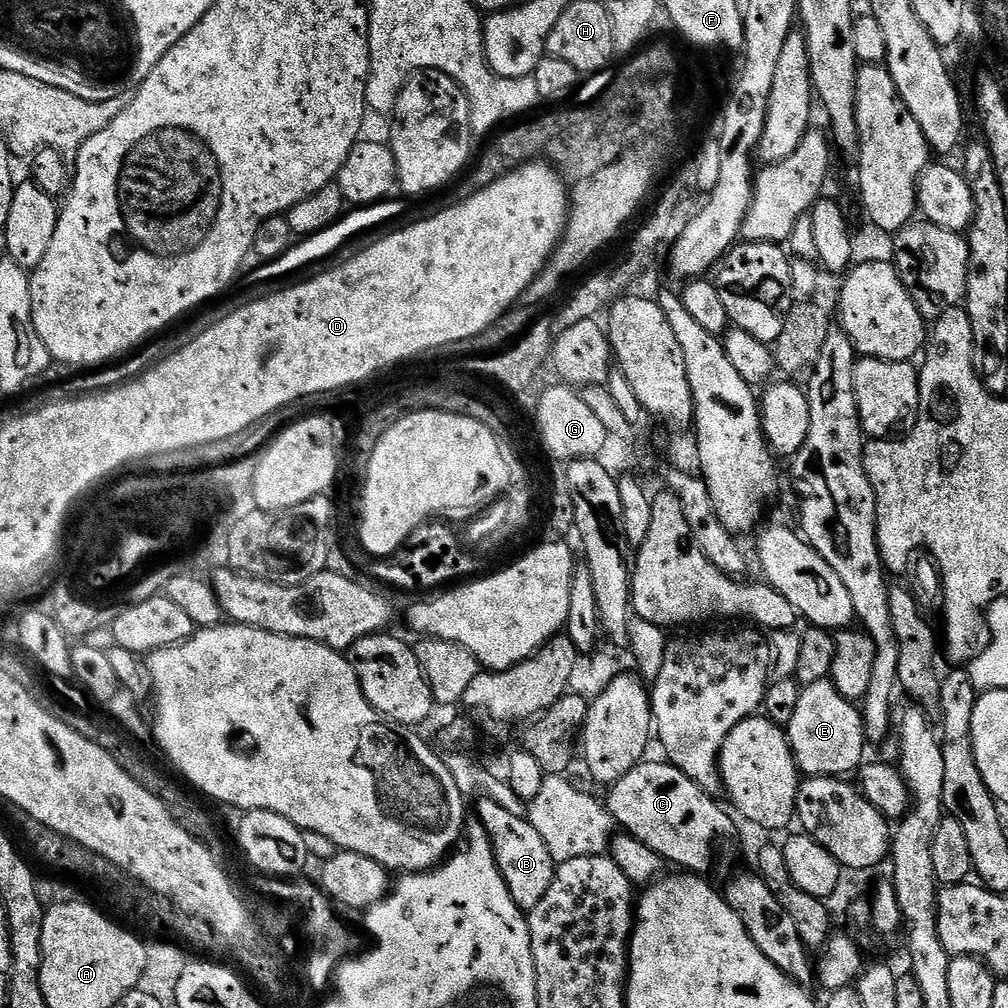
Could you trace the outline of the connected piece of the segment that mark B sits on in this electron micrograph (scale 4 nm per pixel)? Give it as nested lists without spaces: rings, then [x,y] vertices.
[[[481,799],[476,805],[478,823],[486,830],[492,843],[492,853],[500,867],[502,878],[510,890],[510,898],[518,907],[530,910],[542,902],[546,890],[550,890],[550,882],[554,878],[558,864],[552,859],[550,850],[546,848],[543,838],[535,830],[528,818],[515,816],[510,811],[492,800]]]

